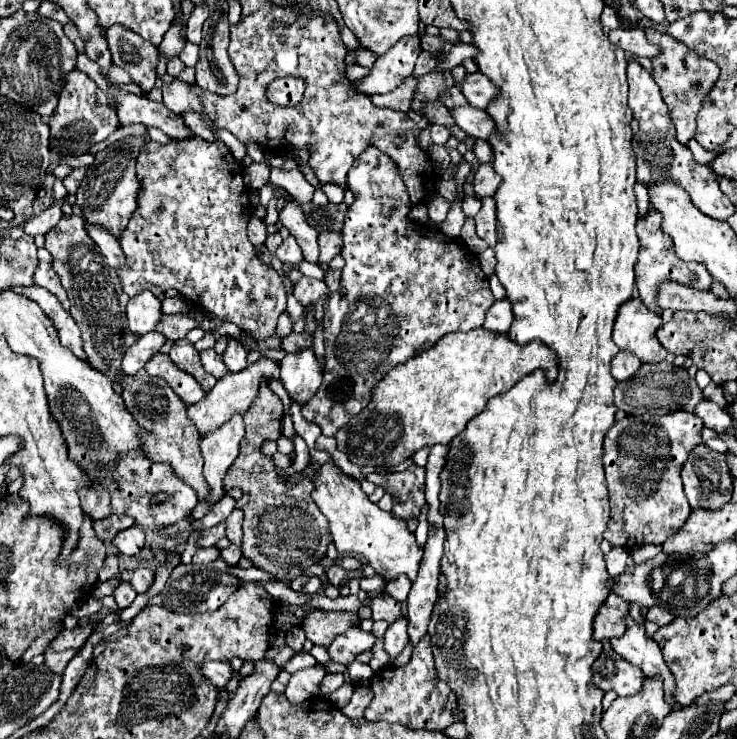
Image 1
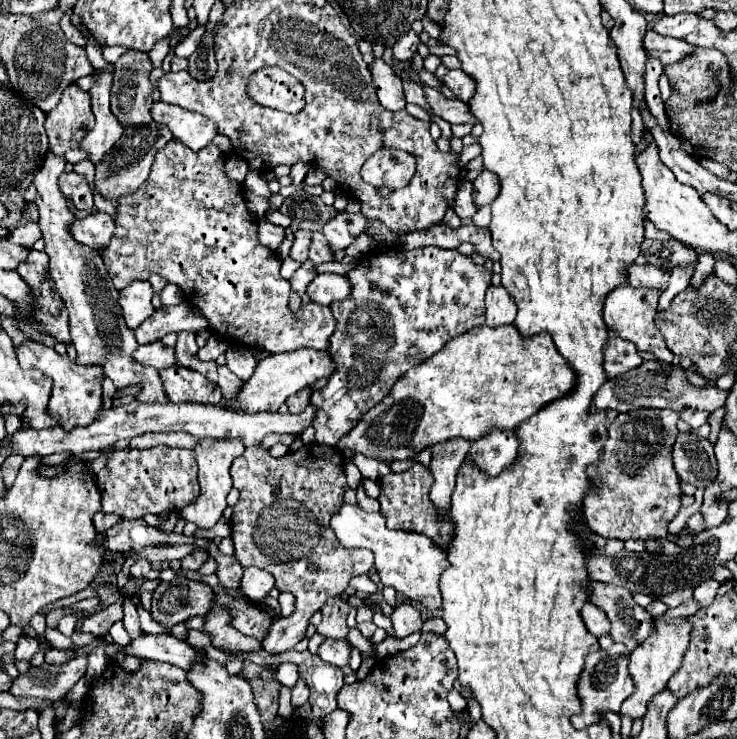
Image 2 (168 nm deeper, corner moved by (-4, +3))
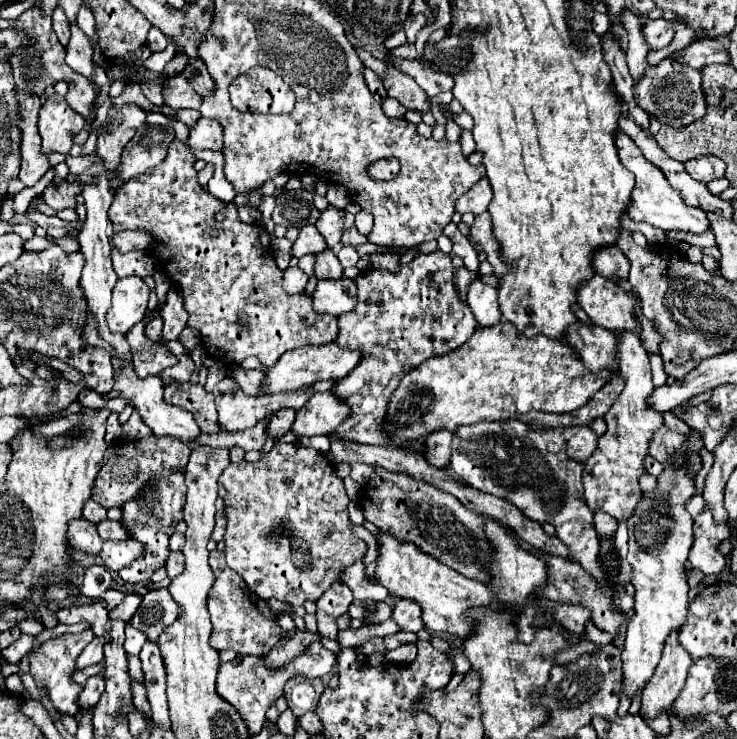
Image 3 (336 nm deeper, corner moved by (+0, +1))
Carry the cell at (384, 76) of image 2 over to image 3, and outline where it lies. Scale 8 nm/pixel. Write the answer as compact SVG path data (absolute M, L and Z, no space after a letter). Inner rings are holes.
M389 97L383 101L383 111L387 117L405 117L405 113L407 113L407 109L401 107L401 103L397 103L395 99L389 99Z

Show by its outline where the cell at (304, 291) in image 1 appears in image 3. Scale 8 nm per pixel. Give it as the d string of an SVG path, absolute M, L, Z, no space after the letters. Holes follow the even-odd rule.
M347 277L341 279L319 279L313 293L313 307L317 313L341 315L353 311L357 303L355 283Z

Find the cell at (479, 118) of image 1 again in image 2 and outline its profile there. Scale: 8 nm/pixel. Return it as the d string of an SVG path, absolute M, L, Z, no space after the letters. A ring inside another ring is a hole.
M423 87L423 93L425 93L425 99L427 99L429 109L437 117L445 119L447 123L451 123L451 125L457 125L457 123L471 123L471 125L475 125L477 123L477 119L469 113L467 103L463 103L459 99L453 99L451 101L451 99L443 97L441 91L431 89L431 87Z

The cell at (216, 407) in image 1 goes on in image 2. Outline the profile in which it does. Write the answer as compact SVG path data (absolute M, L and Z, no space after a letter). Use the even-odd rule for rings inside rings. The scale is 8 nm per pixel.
M295 349L291 353L281 353L281 355L269 355L267 359L257 363L257 369L253 377L241 387L237 399L233 403L227 403L223 399L223 405L229 405L233 409L257 413L257 411L277 411L285 399L291 393L297 393L311 383L315 383L321 377L329 377L335 371L335 363L327 351L317 351L317 349Z

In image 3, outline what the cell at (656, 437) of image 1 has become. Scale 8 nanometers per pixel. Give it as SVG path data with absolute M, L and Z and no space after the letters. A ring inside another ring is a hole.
M623 331L623 337L617 343L617 353L619 375L625 379L625 389L617 403L613 403L613 407L605 415L607 431L599 437L597 449L585 463L583 489L585 501L593 513L601 509L615 521L625 521L629 519L629 515L633 515L637 503L641 503L643 499L639 479L641 475L647 475L643 463L645 457L649 457L649 439L661 429L663 415L659 411L653 411L653 407L647 407L645 403L645 399L649 399L649 393L653 393L655 387L651 383L649 355L643 349L639 337L635 333Z

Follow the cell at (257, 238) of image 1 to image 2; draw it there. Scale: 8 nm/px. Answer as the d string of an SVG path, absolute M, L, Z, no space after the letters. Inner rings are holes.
M261 219L259 221L259 237L261 237L261 245L277 251L277 247L285 239L285 229L271 225L267 219Z

